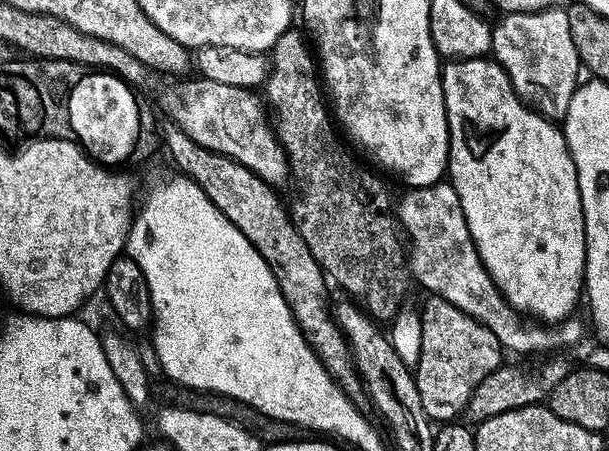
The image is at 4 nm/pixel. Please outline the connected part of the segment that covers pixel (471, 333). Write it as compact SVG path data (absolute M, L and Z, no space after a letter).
M438 297L428 300L427 308L421 311L423 340L415 384L427 418L439 425L450 425L466 412L477 387L504 366L505 348L489 328L461 313L449 301Z

